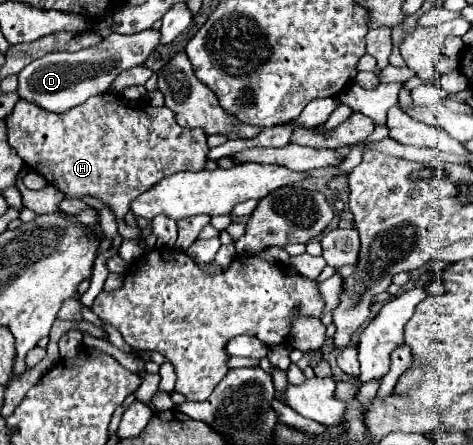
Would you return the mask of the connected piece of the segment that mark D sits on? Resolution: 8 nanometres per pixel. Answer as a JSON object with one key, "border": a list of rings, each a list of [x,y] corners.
{"border":[[[145,30],[133,36],[121,36],[111,34],[101,44],[83,48],[79,52],[53,52],[45,54],[43,58],[35,60],[33,64],[25,66],[25,70],[19,72],[19,88],[17,94],[23,100],[29,100],[37,106],[41,106],[47,112],[61,114],[65,110],[71,110],[91,96],[97,96],[101,92],[107,92],[111,82],[127,68],[141,66],[149,54],[155,50],[159,40],[159,30]]]}

